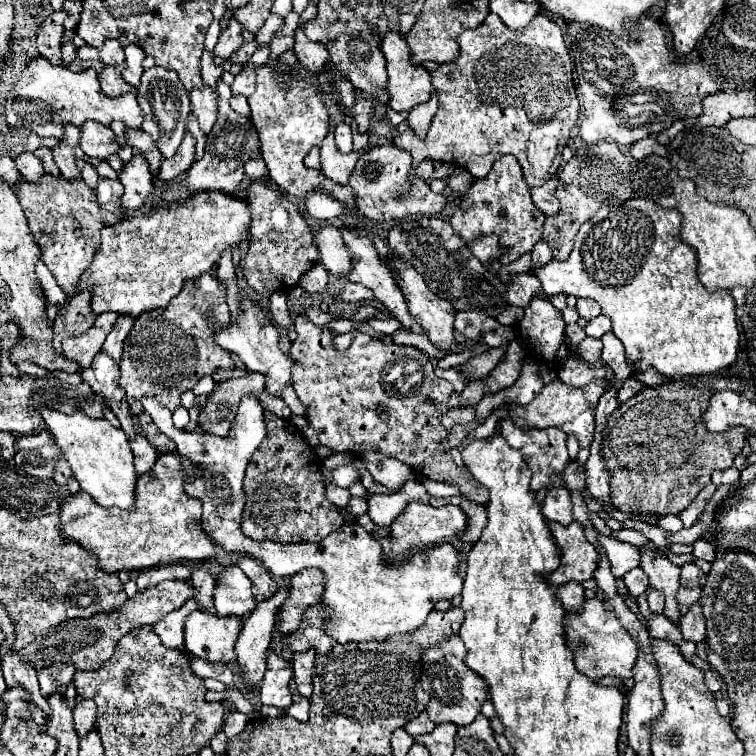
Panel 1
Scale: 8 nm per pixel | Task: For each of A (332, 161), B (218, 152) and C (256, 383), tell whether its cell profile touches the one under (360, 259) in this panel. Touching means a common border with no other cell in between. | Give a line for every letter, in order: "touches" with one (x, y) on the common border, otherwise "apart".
A: apart
B: apart
C: apart

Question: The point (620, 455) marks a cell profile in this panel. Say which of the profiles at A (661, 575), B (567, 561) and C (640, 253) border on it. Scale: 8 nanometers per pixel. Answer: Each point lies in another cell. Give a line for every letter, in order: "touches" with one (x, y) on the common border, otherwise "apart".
A: apart
B: apart
C: touches (685, 376)

